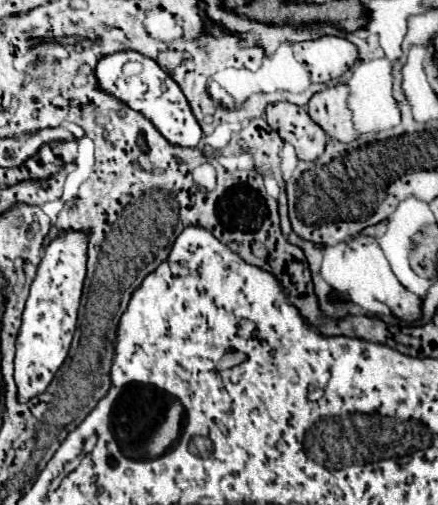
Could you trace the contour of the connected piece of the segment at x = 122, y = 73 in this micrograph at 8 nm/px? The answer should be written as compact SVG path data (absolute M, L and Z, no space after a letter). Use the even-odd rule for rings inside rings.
M137 51L113 53L113 55L103 57L97 63L95 77L97 77L97 87L101 91L105 91L107 95L113 95L121 103L129 105L133 111L139 111L141 115L145 115L169 143L181 145L181 147L199 145L203 131L201 131L197 119L193 117L183 91L153 59L149 59ZM105 67L107 67L107 75L103 77Z

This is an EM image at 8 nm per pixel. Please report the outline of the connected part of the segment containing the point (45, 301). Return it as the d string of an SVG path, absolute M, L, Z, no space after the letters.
M63 233L57 241L51 241L43 253L15 339L13 379L17 385L17 401L21 403L41 395L68 357L86 278L87 233Z

